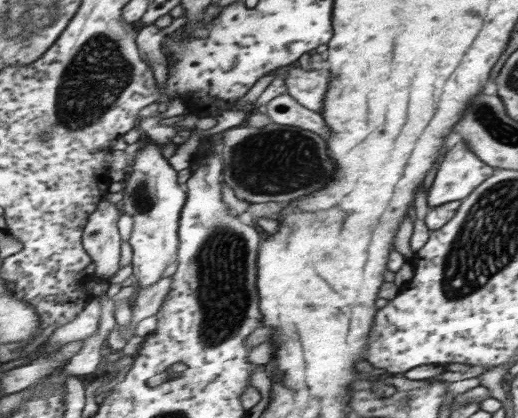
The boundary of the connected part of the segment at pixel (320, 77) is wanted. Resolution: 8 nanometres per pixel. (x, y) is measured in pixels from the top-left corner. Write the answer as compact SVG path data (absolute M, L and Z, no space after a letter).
M296 63L286 72L282 72L283 81L288 93L298 104L302 104L308 110L320 113L320 102L325 98L326 86L328 86L328 68L321 66L319 69L304 71Z

